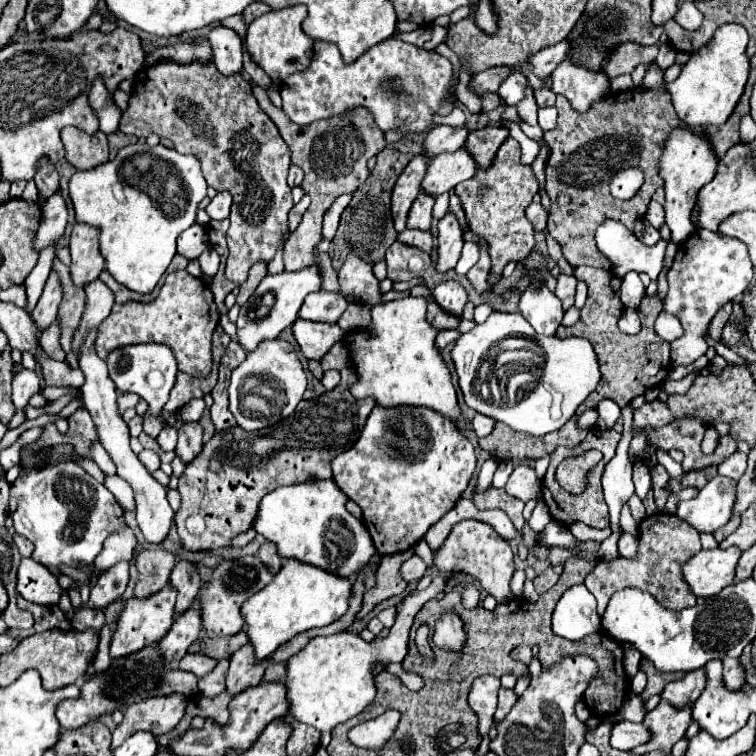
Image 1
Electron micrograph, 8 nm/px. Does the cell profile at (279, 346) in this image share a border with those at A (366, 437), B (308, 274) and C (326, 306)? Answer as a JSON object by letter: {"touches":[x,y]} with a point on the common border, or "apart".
{"A":"apart","B":{"touches":[260,341]},"C":"apart"}

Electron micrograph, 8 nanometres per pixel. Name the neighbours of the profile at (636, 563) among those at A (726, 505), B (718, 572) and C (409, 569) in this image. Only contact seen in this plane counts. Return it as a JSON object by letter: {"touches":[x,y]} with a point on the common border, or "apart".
{"A":{"touches":[688,523]},"B":{"touches":[682,577]},"C":"apart"}

